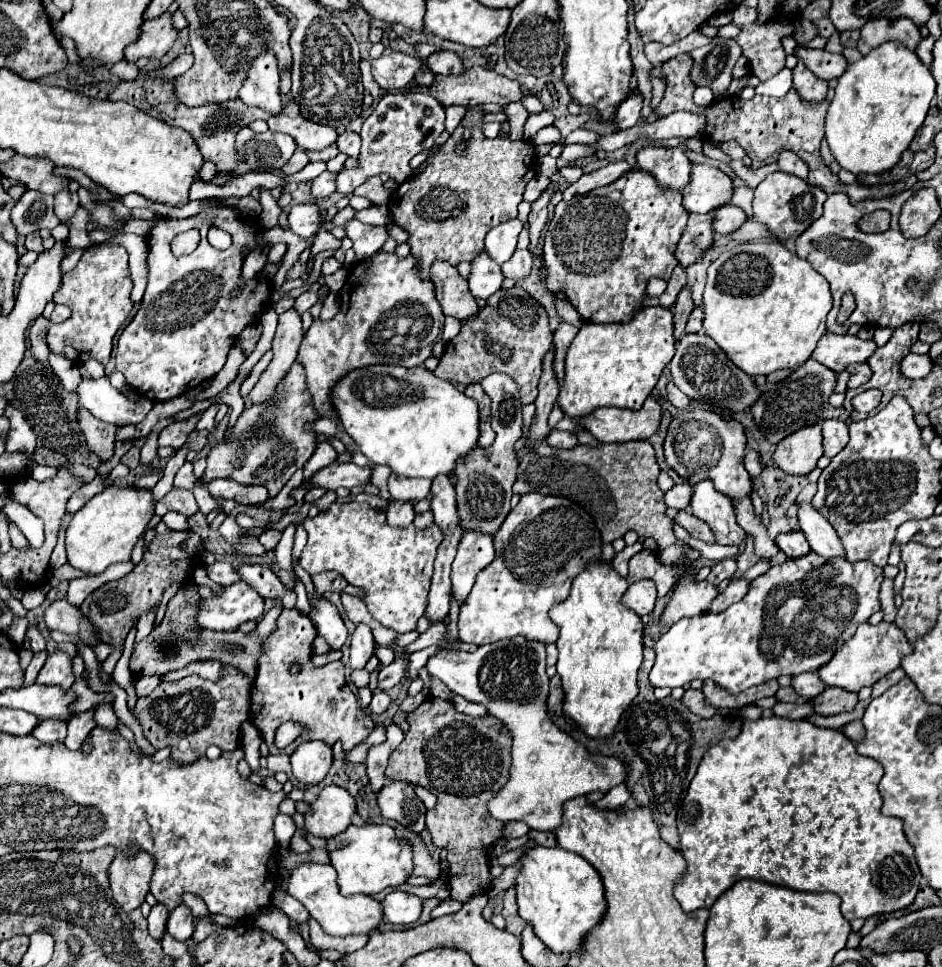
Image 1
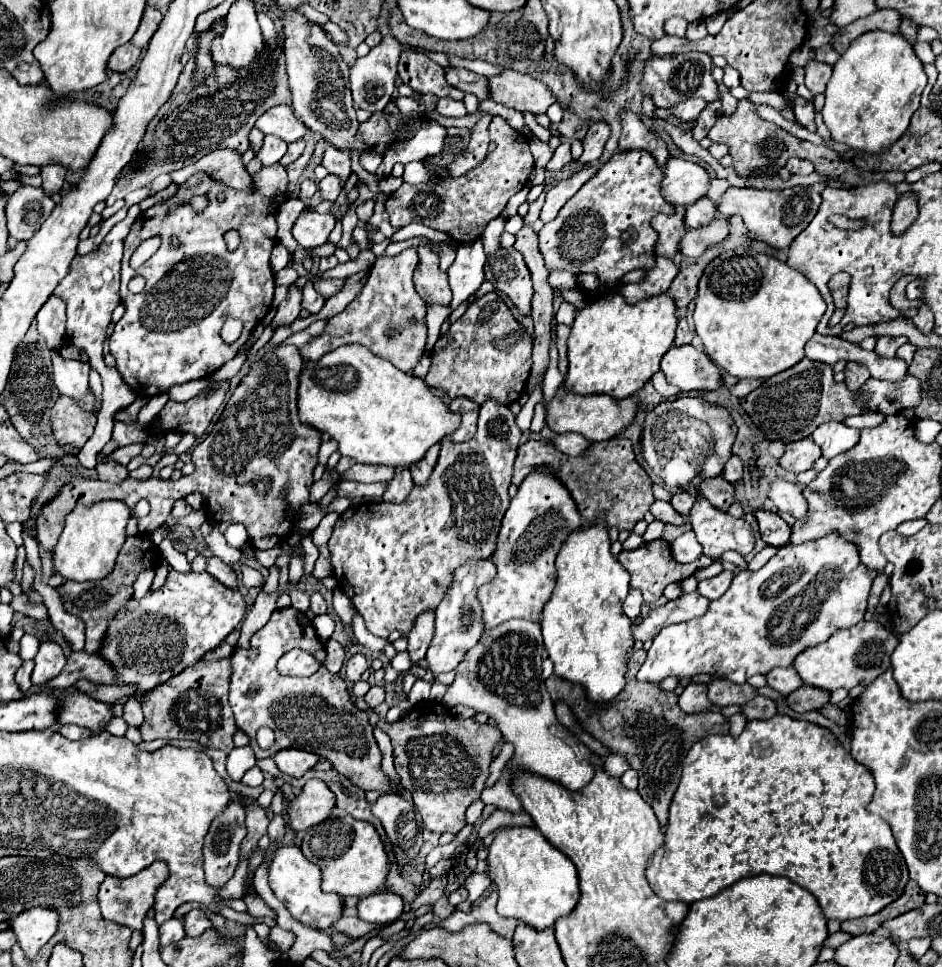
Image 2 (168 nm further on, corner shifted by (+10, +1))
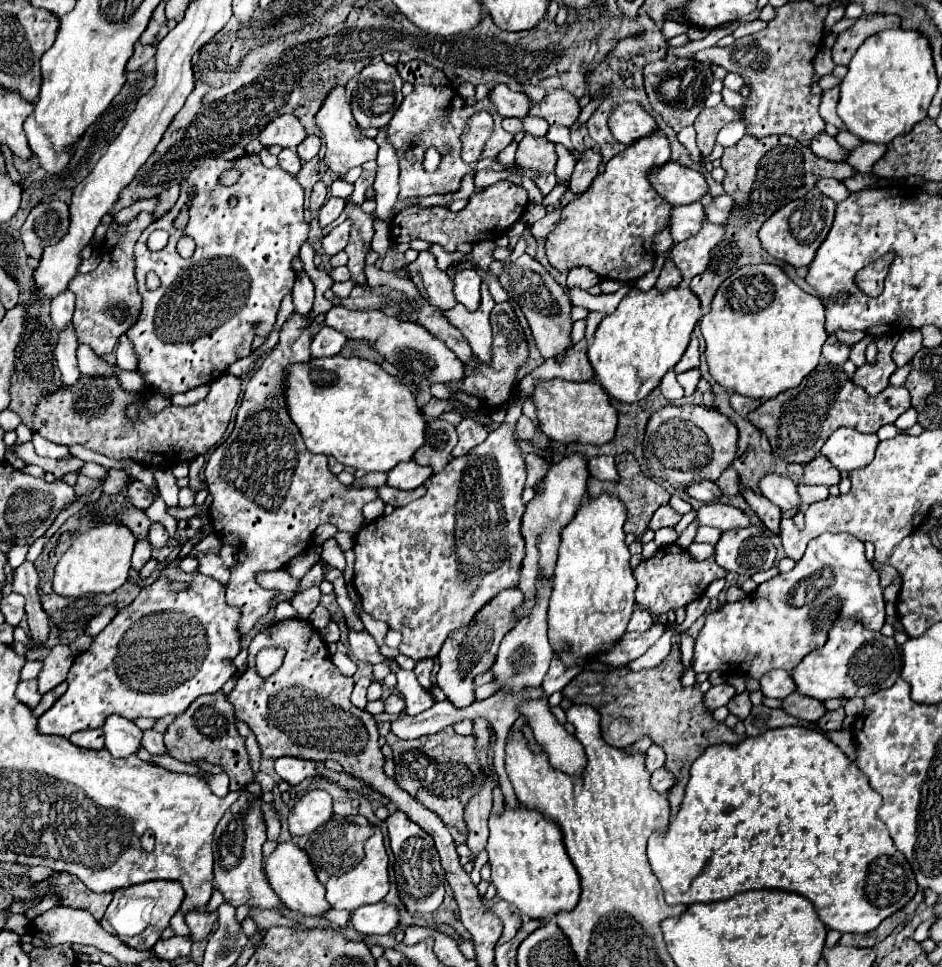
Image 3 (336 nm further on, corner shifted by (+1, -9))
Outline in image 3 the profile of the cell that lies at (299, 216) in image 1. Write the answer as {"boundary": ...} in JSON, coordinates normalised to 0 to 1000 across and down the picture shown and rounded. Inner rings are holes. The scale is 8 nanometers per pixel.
{"boundary":[[[363,230],[359,232],[355,238],[350,238],[344,246],[342,246],[342,259],[348,265],[359,263],[361,259],[365,259],[365,254],[369,252],[369,240],[372,240],[372,230]]]}

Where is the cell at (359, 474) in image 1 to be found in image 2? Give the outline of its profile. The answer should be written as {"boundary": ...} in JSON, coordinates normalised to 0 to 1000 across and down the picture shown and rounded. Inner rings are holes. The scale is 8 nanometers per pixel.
{"boundary":[[[377,480],[364,490],[366,496],[377,498],[413,498],[417,496],[417,492],[419,492],[417,482],[387,482],[387,480]]]}

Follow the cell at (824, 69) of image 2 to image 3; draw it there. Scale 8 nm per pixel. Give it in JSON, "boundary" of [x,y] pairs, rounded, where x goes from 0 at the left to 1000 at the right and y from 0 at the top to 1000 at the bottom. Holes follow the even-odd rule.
{"boundary":[[[885,89],[885,91],[873,95],[873,103],[870,103],[870,120],[873,120],[879,128],[885,128],[890,134],[896,134],[894,124],[892,124],[890,118],[887,118],[890,99],[892,99],[892,97],[890,97],[890,89]]]}

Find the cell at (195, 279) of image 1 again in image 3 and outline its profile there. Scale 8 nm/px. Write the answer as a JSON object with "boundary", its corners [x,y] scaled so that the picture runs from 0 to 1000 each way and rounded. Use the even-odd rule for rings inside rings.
{"boundary":[[[259,161],[253,165],[219,165],[219,170],[206,174],[206,178],[193,190],[189,209],[183,213],[180,219],[163,228],[151,240],[142,256],[144,290],[146,302],[151,306],[151,321],[146,331],[136,339],[134,347],[142,356],[142,364],[146,370],[146,387],[159,403],[166,403],[176,412],[183,412],[183,407],[187,405],[200,405],[208,399],[221,397],[236,389],[244,376],[265,368],[268,354],[272,347],[282,350],[289,343],[291,337],[287,325],[291,321],[293,335],[297,312],[306,302],[310,302],[310,294],[314,290],[314,283],[308,277],[308,269],[316,263],[329,238],[329,234],[323,230],[321,213],[323,196],[316,190],[316,186],[297,174],[280,174],[274,161]],[[246,174],[255,178],[255,186],[246,192],[234,190],[234,182]],[[202,196],[206,196],[208,201],[202,203]],[[244,203],[253,205],[253,213],[242,213]],[[197,209],[204,211],[202,230],[191,240],[183,234],[183,228]],[[163,238],[176,238],[180,242],[180,248],[178,254],[168,261],[168,265],[157,265],[159,256],[155,248]],[[193,244],[202,244],[208,250],[208,259],[200,269],[189,265],[187,261],[187,250]],[[157,281],[166,281],[172,292],[166,302],[157,302],[153,296]]]}

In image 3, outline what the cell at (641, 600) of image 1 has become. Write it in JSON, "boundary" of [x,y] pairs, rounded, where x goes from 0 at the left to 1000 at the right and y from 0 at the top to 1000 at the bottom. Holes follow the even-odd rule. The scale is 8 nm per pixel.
{"boundary":[[[677,629],[677,631],[673,631],[673,635],[671,635],[669,643],[667,643],[667,651],[669,651],[669,654],[671,654],[671,651],[682,654],[682,651],[690,649],[692,641],[694,641],[694,639],[692,639],[692,635],[690,635],[690,633],[686,633],[686,631]]]}

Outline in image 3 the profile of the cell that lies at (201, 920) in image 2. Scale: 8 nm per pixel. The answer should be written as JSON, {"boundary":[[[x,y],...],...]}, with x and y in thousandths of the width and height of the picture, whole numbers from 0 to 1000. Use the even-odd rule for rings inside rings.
{"boundary":[[[204,943],[197,945],[197,956],[202,960],[204,972],[214,974],[225,966],[225,958],[231,953],[229,943]]]}

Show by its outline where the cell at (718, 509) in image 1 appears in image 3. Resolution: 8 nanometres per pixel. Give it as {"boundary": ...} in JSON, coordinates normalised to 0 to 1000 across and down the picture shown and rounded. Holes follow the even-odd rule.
{"boundary":[[[811,544],[779,546],[766,550],[758,577],[760,583],[773,592],[798,596],[822,583],[824,565]]]}

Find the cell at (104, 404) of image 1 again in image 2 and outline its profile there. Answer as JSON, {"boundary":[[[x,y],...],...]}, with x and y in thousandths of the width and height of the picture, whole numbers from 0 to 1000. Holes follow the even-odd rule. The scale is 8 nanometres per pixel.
{"boundary":[[[61,362],[54,364],[58,399],[65,407],[80,412],[88,422],[99,424],[99,405],[94,403],[94,383],[97,378],[84,372],[71,372]]]}

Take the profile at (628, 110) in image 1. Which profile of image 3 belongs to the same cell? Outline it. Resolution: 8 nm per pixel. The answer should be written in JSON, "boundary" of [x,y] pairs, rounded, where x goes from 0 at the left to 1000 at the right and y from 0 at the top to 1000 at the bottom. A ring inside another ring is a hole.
{"boundary":[[[622,155],[618,159],[618,165],[611,168],[611,174],[605,184],[605,196],[607,199],[622,199],[622,194],[628,190],[628,186],[635,180],[635,172],[639,168],[639,159],[631,155]]]}

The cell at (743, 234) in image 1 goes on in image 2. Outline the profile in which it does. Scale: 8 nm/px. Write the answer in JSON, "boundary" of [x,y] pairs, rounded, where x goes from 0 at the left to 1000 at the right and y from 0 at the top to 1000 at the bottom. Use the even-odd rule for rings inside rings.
{"boundary":[[[761,223],[759,230],[753,230],[753,234],[744,234],[740,238],[729,238],[721,250],[721,263],[740,267],[753,254],[768,250],[772,246],[772,242],[774,242],[774,228]]]}

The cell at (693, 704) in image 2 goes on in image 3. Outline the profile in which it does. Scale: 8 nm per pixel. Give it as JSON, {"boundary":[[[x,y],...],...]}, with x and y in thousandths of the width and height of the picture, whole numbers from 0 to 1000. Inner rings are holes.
{"boundary":[[[762,707],[762,709],[756,709],[756,711],[747,718],[745,728],[756,736],[756,734],[760,734],[760,732],[764,732],[764,730],[771,730],[771,726],[773,726],[779,718],[781,718],[781,714],[779,714],[777,709],[773,709],[773,707]]]}

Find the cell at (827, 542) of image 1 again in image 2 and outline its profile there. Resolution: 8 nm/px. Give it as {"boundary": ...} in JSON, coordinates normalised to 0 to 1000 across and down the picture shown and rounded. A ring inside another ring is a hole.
{"boundary":[[[823,496],[823,498],[818,498],[818,505],[816,505],[814,513],[825,523],[825,527],[838,529],[846,538],[855,536],[857,519],[855,519],[855,515],[850,511],[850,505],[846,501],[833,498],[833,496]]]}

